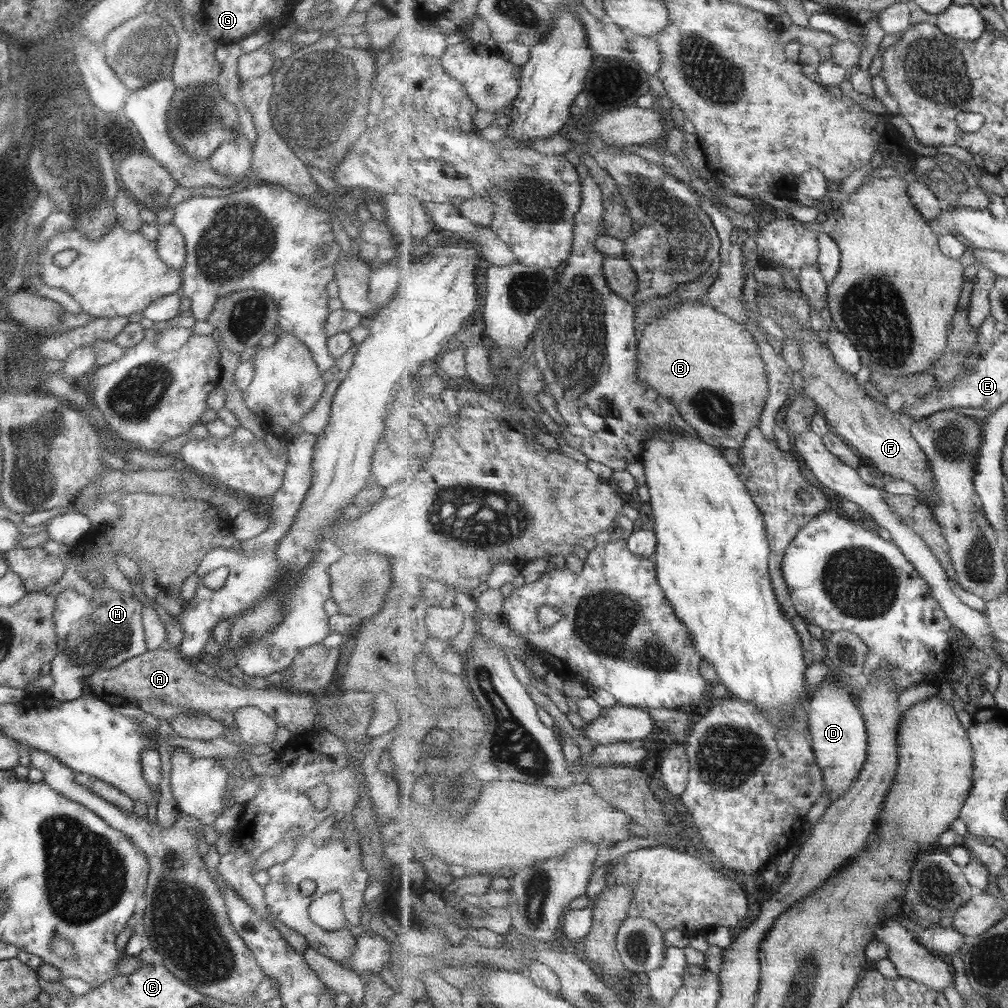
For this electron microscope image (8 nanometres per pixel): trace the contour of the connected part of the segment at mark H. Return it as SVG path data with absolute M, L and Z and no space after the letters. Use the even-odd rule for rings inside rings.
M99 581L93 584L92 601L75 594L73 588L59 587L54 593L55 606L51 620L55 630L56 655L50 659L52 684L47 689L57 702L75 700L81 695L79 678L89 676L94 670L117 666L124 660L146 651L142 628L142 604L131 595L104 587Z

